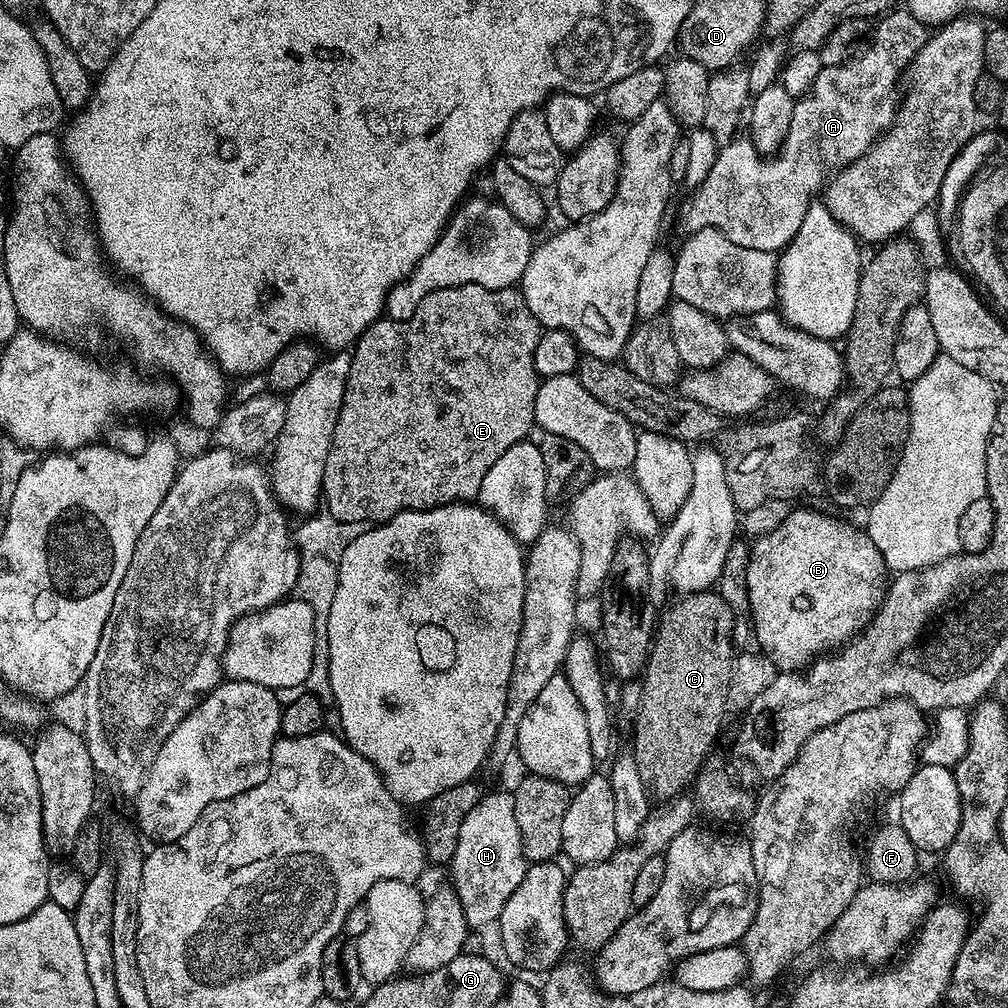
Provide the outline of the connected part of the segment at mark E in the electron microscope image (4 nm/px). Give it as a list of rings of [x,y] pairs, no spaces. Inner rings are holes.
[[[463,284],[434,290],[426,294],[422,302],[418,302],[418,310],[414,310],[408,320],[381,318],[373,322],[351,349],[350,378],[338,422],[334,426],[330,454],[326,458],[328,478],[332,478],[328,482],[340,488],[340,516],[344,516],[344,520],[376,520],[376,516],[394,518],[399,512],[421,512],[447,504],[475,501],[482,490],[482,478],[486,478],[486,470],[490,470],[490,466],[494,466],[494,462],[498,462],[498,458],[502,458],[510,446],[521,443],[527,437],[524,435],[533,430],[536,423],[535,395],[542,380],[534,366],[534,350],[540,341],[541,331],[540,322],[536,320],[530,306],[526,306],[526,298],[516,286],[487,288]]]

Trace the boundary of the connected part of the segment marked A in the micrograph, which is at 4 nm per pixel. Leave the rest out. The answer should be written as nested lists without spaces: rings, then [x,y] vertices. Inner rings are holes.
[[[893,10],[879,17],[877,24],[880,25],[877,28],[875,25],[863,51],[844,64],[823,68],[811,93],[796,100],[794,118],[790,118],[790,130],[779,152],[769,158],[757,152],[748,138],[733,138],[719,149],[710,174],[706,175],[701,185],[691,189],[692,197],[680,208],[680,220],[688,227],[689,233],[716,228],[738,246],[774,253],[779,253],[796,237],[806,210],[813,204],[814,198],[823,193],[833,175],[865,156],[892,127],[898,111],[897,105],[892,105],[896,79],[905,75],[908,65],[930,37],[926,25],[907,10]]]

